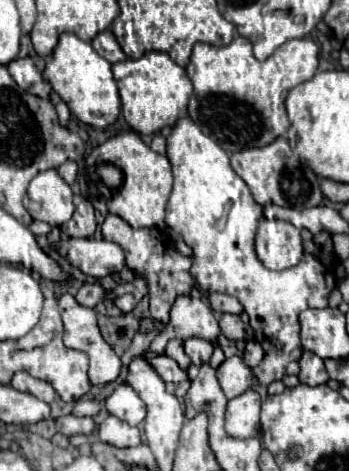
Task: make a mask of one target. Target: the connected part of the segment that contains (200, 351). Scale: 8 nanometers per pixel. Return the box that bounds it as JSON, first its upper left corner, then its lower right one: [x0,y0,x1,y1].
[184,339,212,367]

